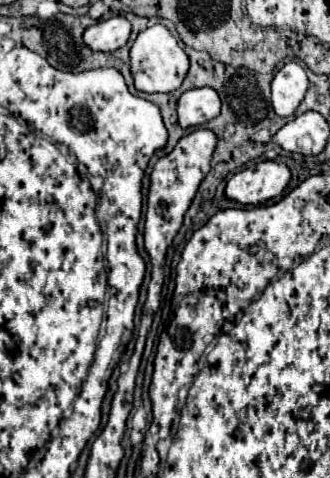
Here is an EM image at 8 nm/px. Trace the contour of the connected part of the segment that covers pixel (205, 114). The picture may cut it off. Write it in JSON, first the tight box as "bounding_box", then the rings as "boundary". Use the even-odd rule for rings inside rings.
{"bounding_box":[177,88,221,128],"boundary":[[[193,88],[181,94],[179,104],[177,104],[177,114],[179,114],[179,126],[181,128],[191,128],[191,126],[201,126],[215,116],[219,116],[221,102],[219,94],[213,88]]]}

